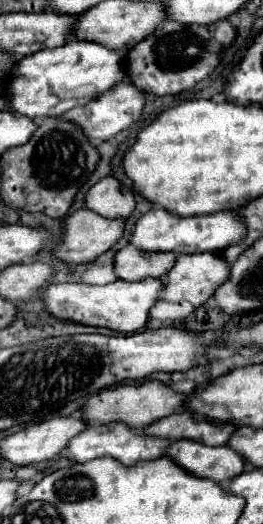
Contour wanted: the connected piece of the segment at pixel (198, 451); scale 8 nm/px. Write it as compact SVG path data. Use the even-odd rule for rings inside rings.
M196 440L172 442L166 456L190 474L210 478L222 486L246 470L246 460L230 446L206 446Z

